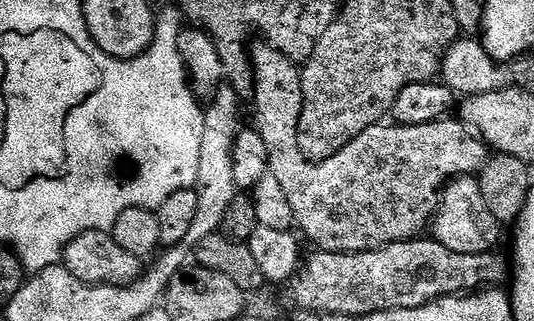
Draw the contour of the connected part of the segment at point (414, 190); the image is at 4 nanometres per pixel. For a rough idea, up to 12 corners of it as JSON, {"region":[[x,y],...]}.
{"region":[[251,50],[255,126],[296,229],[362,254],[424,235],[489,161],[450,116],[299,146],[301,66]]}

